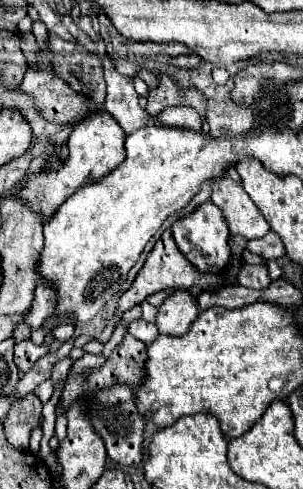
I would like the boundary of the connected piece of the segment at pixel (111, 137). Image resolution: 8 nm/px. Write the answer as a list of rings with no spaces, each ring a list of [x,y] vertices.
[[[98,109],[96,113],[88,115],[82,123],[76,123],[70,137],[68,137],[68,149],[70,149],[70,155],[68,155],[68,161],[64,161],[64,165],[56,171],[56,173],[38,173],[36,177],[32,177],[24,189],[18,191],[20,197],[24,197],[30,207],[34,207],[34,211],[38,211],[44,219],[44,223],[50,219],[50,215],[54,215],[54,209],[58,209],[60,203],[64,203],[62,199],[68,199],[78,187],[94,181],[94,179],[100,179],[104,175],[108,175],[114,167],[118,167],[124,157],[126,157],[126,151],[124,151],[124,131],[122,127],[118,127],[118,121],[116,119],[110,119],[110,115],[106,115],[106,111]]]

